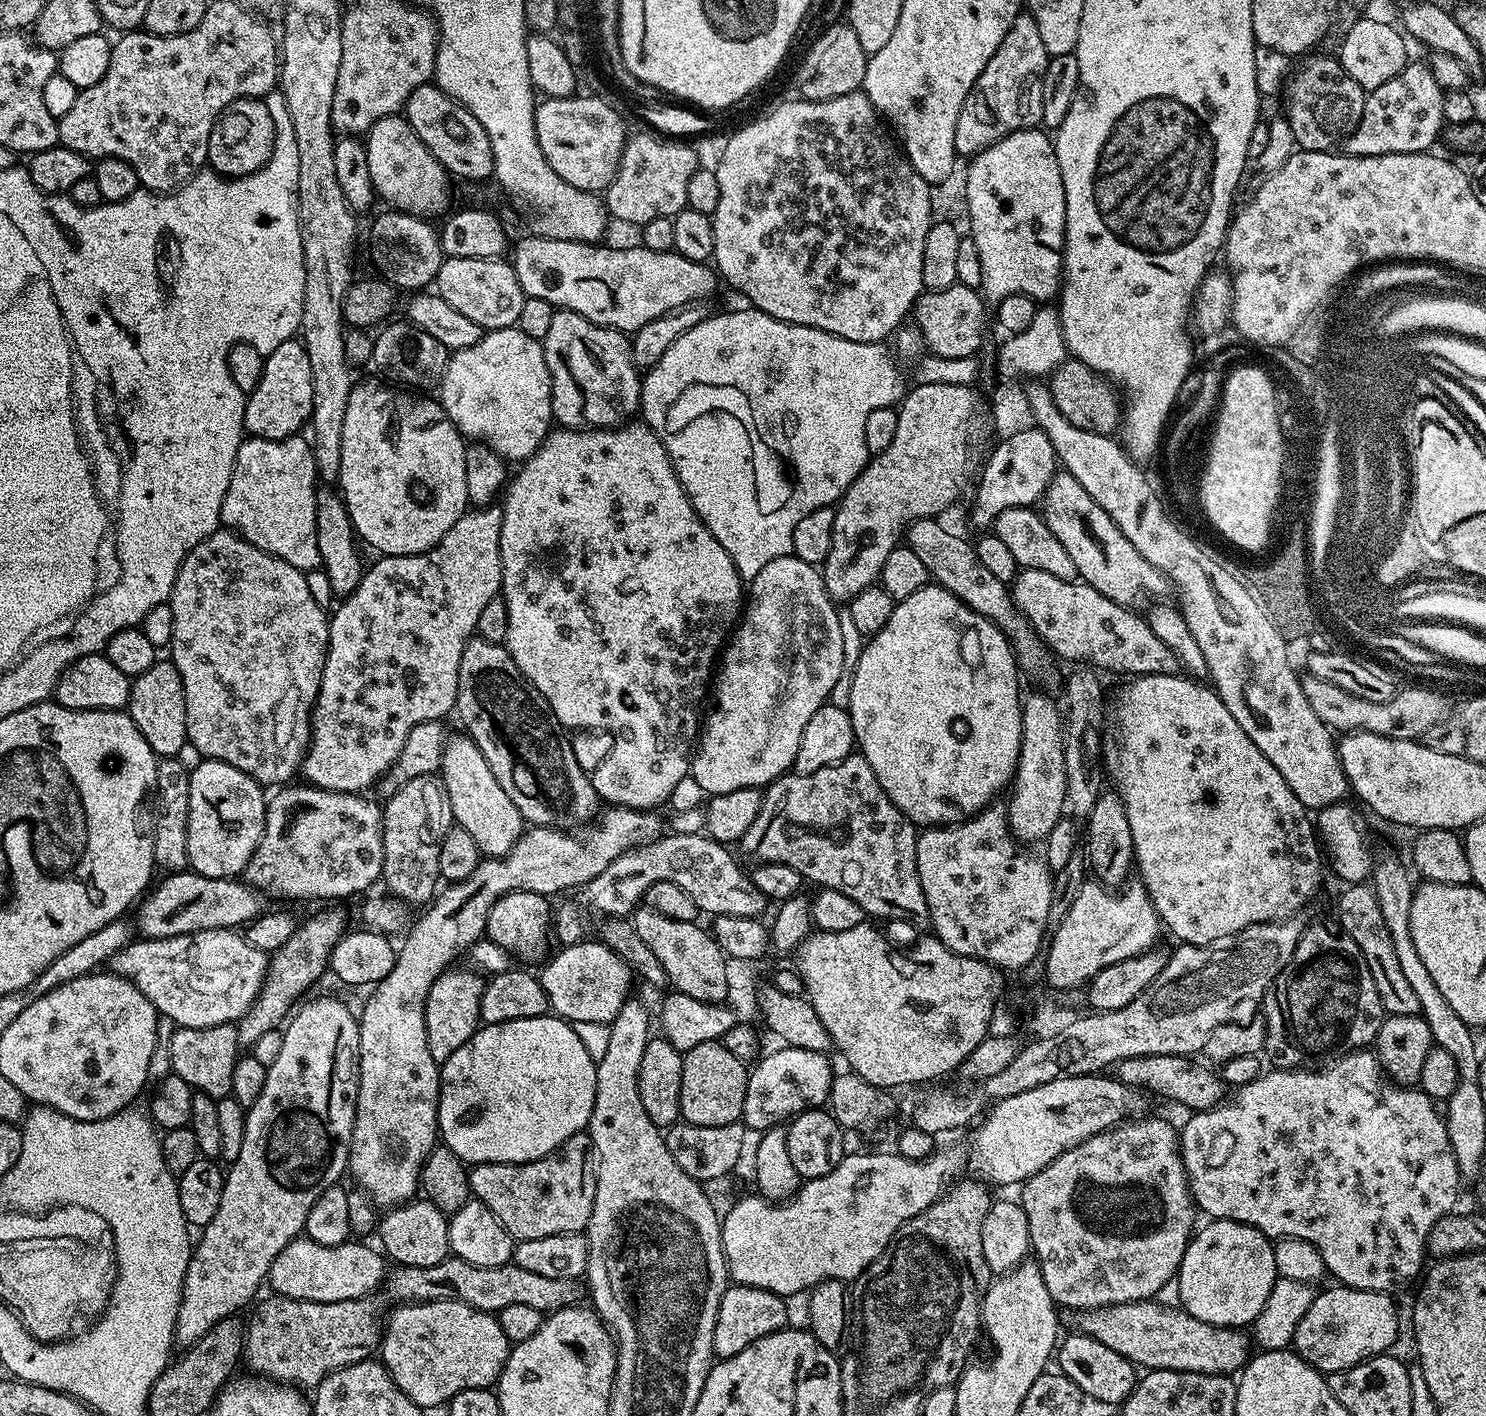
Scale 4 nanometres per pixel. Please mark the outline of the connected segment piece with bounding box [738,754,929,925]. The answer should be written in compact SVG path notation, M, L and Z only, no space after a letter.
M850 755L834 766L814 770L809 776L785 774L767 785L762 795L764 801L758 810L758 818L754 818L754 826L750 826L738 842L738 848L752 862L794 866L805 881L813 880L820 888L833 888L846 894L846 898L854 898L869 917L877 916L872 917L877 921L929 923L926 894L922 894L916 865L917 825L906 819L894 802L890 802L864 756Z

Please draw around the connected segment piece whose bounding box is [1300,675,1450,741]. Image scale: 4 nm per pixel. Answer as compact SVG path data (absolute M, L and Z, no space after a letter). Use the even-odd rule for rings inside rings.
M1305 675L1301 679L1300 685L1310 702L1310 706L1314 709L1314 714L1318 714L1318 718L1322 718L1324 724L1327 724L1329 728L1340 734L1373 732L1395 740L1419 741L1424 732L1430 730L1430 726L1434 726L1437 722L1443 720L1450 711L1450 703L1448 704L1447 700L1449 697L1443 691L1431 686L1404 686L1408 688L1402 689L1401 692L1400 689L1393 691L1392 697L1386 702L1366 702L1366 698L1357 698L1354 694L1346 694L1346 690L1333 686L1330 682L1322 682L1322 678L1317 676Z

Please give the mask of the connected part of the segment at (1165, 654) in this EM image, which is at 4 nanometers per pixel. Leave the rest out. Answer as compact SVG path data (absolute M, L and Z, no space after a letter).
M1020 568L1010 585L1010 591L1016 609L1027 618L1036 635L1055 655L1057 652L1064 660L1076 660L1072 662L1083 662L1088 666L1095 665L1105 673L1129 672L1127 675L1132 678L1158 674L1171 676L1177 671L1178 661L1175 654L1168 649L1166 642L1162 642L1162 638L1158 638L1158 634L1154 634L1154 630L1150 630L1147 619L1143 615L1139 616L1139 611L1106 598L1106 594L1098 594L1098 590L1086 583L1054 578L1054 574L1046 574L1046 570Z

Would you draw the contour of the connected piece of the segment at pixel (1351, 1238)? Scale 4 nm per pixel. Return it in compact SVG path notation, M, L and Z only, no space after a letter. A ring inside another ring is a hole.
M1357 1050L1349 1052L1347 1056L1341 1056L1329 1068L1324 1068L1321 1072L1312 1072L1313 1070L1289 1070L1287 1068L1276 1068L1272 1072L1265 1071L1254 1082L1249 1084L1241 1084L1235 1089L1236 1097L1225 1099L1223 1102L1216 1105L1215 1108L1206 1108L1196 1110L1191 1113L1192 1116L1184 1124L1184 1129L1179 1129L1180 1137L1180 1156L1184 1159L1184 1169L1188 1175L1188 1186L1192 1189L1192 1198L1196 1201L1196 1207L1201 1213L1204 1212L1208 1218L1212 1220L1233 1220L1239 1224L1248 1224L1252 1228L1256 1228L1260 1233L1269 1238L1283 1238L1293 1236L1299 1240L1310 1242L1318 1250L1318 1254L1322 1254L1324 1266L1329 1277L1333 1276L1333 1281L1339 1282L1345 1288L1357 1288L1358 1290L1370 1290L1371 1292L1386 1292L1389 1294L1395 1293L1395 1288L1404 1288L1412 1279L1421 1275L1422 1269L1425 1267L1424 1256L1426 1257L1426 1249L1428 1239L1430 1238L1430 1230L1434 1230L1434 1226L1443 1216L1449 1215L1453 1211L1452 1208L1456 1204L1456 1199L1460 1196L1460 1184L1462 1185L1462 1177L1458 1170L1458 1162L1454 1158L1454 1146L1450 1142L1450 1134L1444 1125L1445 1117L1440 1112L1437 1105L1428 1097L1427 1094L1420 1091L1416 1086L1405 1086L1403 1084L1395 1084L1384 1072L1384 1067L1380 1065L1380 1059L1376 1057L1375 1051L1372 1050Z

